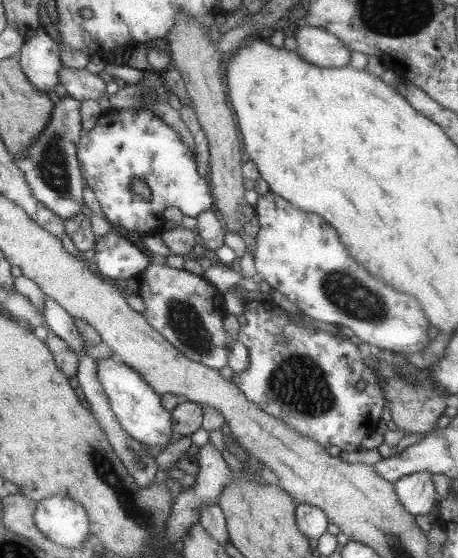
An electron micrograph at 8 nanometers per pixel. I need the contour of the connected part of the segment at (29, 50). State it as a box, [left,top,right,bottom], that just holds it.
[16,25,61,94]

